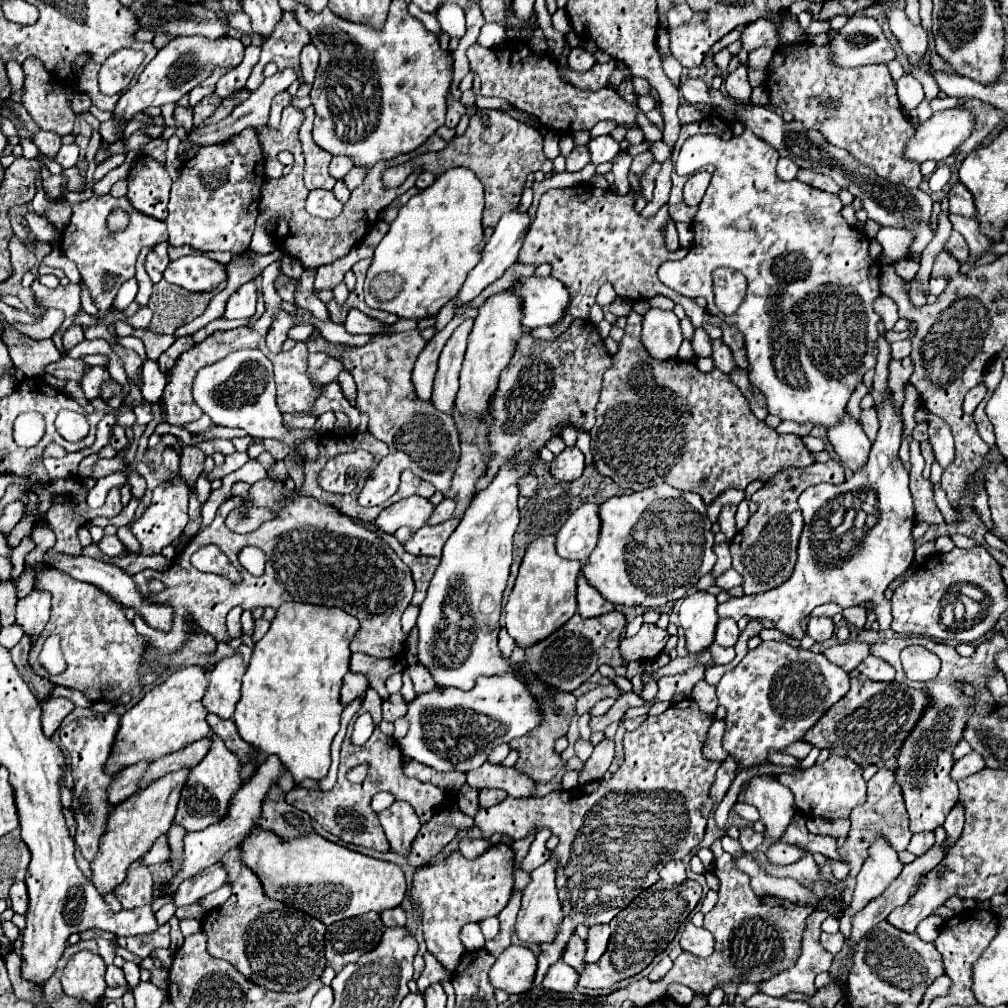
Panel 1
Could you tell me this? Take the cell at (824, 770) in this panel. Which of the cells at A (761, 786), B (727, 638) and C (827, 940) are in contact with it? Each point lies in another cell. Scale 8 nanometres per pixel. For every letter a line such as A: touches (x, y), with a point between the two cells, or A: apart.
A: touches (791, 793)
B: apart
C: apart

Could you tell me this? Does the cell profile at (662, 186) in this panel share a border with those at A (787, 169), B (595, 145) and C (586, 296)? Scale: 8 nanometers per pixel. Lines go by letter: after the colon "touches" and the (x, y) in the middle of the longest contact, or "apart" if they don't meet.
A: apart
B: apart
C: touches (653, 215)

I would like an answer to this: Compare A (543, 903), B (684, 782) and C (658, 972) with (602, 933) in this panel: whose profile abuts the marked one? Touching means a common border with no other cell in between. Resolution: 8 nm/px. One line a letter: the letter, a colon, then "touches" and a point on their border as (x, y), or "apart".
A: apart
B: touches (598, 924)
C: apart

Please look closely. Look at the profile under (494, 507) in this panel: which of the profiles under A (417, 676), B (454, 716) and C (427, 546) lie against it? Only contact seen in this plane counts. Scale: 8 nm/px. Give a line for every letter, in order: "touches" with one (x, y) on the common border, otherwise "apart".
A: touches (428, 670)
B: touches (475, 681)
C: touches (449, 537)

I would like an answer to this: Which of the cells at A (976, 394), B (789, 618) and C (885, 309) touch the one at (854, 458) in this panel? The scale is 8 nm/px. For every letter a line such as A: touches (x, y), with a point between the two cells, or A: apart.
A: apart
B: touches (866, 460)
C: apart

